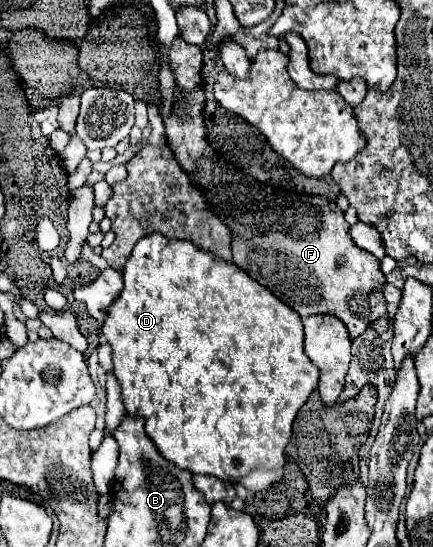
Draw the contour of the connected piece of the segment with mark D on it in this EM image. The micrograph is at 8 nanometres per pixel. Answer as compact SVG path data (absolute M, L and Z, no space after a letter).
M157 232L153 236L141 238L135 244L123 272L125 272L125 288L111 302L107 318L101 324L101 330L107 344L113 350L113 364L115 364L113 372L121 384L121 396L127 414L143 416L145 430L151 436L151 440L157 444L159 452L183 470L189 470L193 474L211 474L231 484L243 482L243 486L251 492L267 490L271 484L279 482L283 478L285 446L291 438L293 420L299 408L307 402L311 392L317 388L317 380L319 380L319 370L311 364L311 360L303 352L303 322L297 316L297 312L293 312L271 290L261 286L257 280L253 280L249 274L245 274L245 270L241 270L233 262L219 260L217 254L205 252L189 240L169 240L167 236L161 236Z

